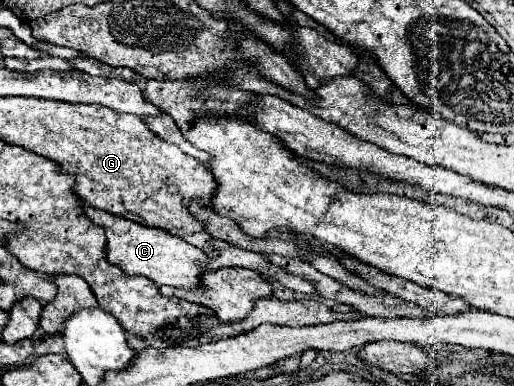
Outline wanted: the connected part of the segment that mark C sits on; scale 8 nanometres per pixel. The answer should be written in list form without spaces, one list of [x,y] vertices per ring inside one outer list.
[[[79,201],[79,205],[83,207],[83,213],[89,217],[91,223],[105,229],[107,259],[113,265],[117,265],[119,269],[123,269],[127,275],[143,275],[143,277],[151,279],[155,285],[185,287],[185,289],[191,289],[191,291],[197,287],[197,281],[203,275],[203,267],[199,265],[199,261],[203,261],[207,257],[201,249],[189,245],[181,237],[171,235],[169,231],[139,225],[135,221],[93,209],[93,207],[89,207],[81,201]]]

